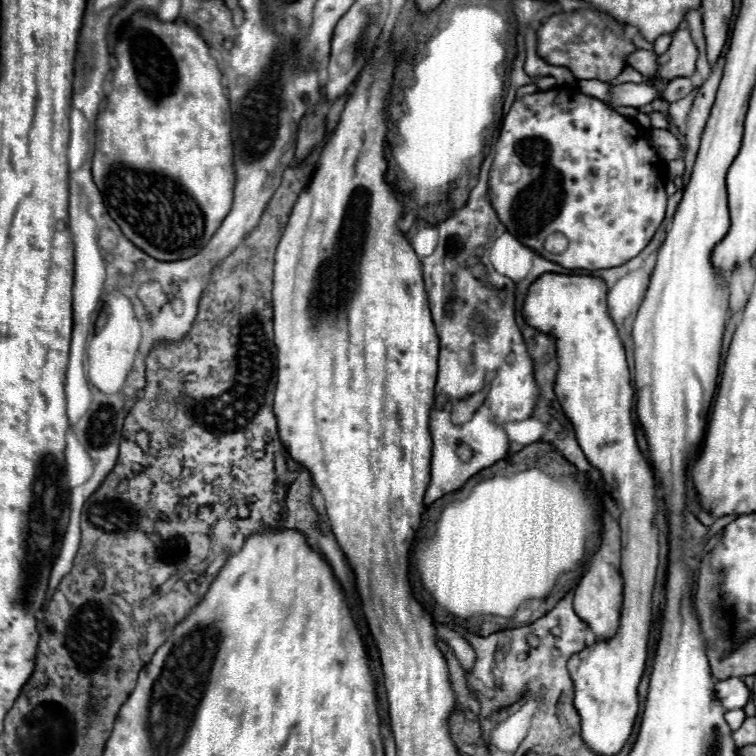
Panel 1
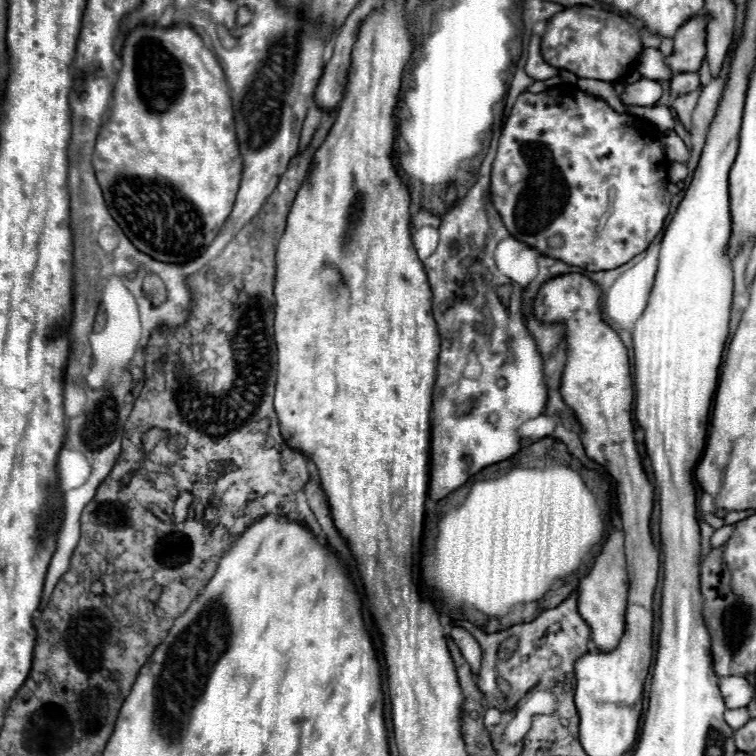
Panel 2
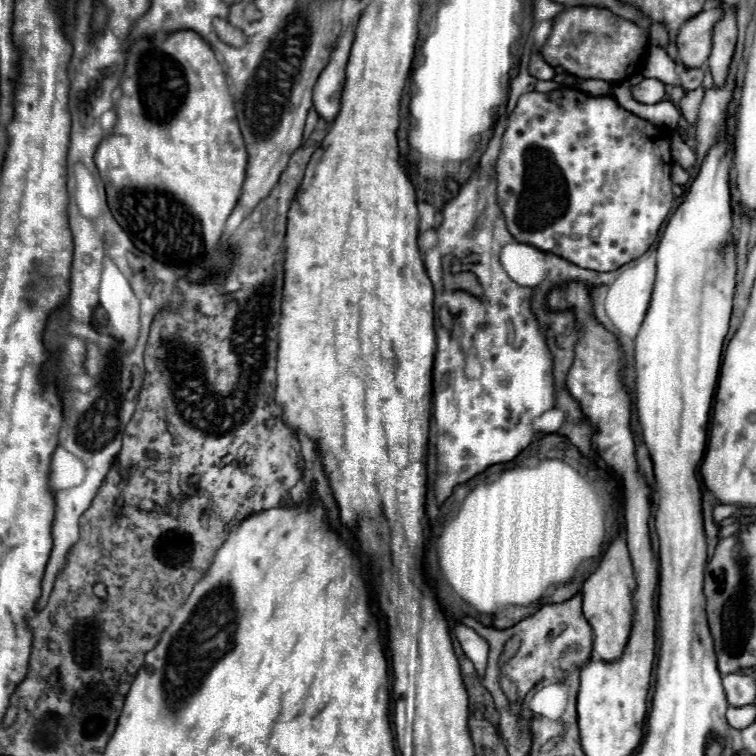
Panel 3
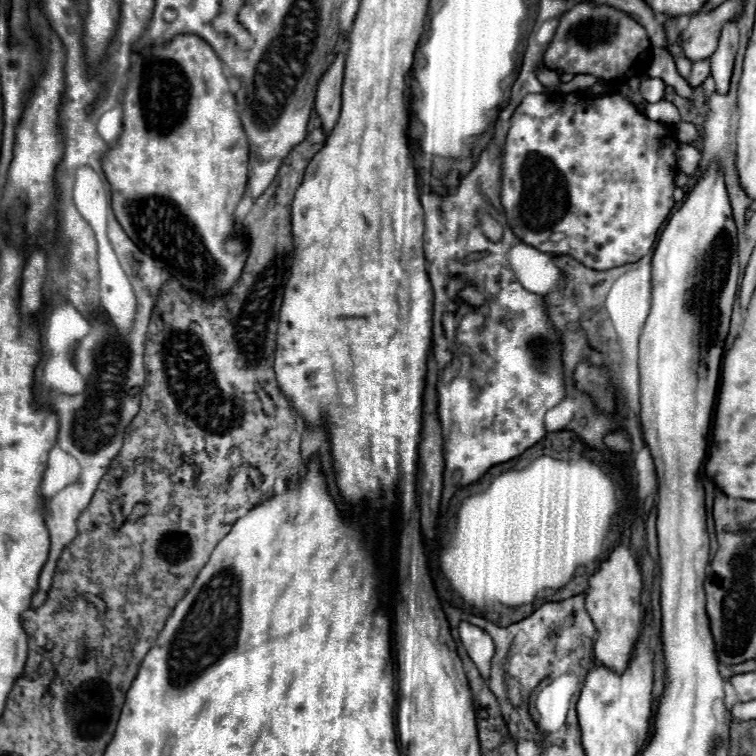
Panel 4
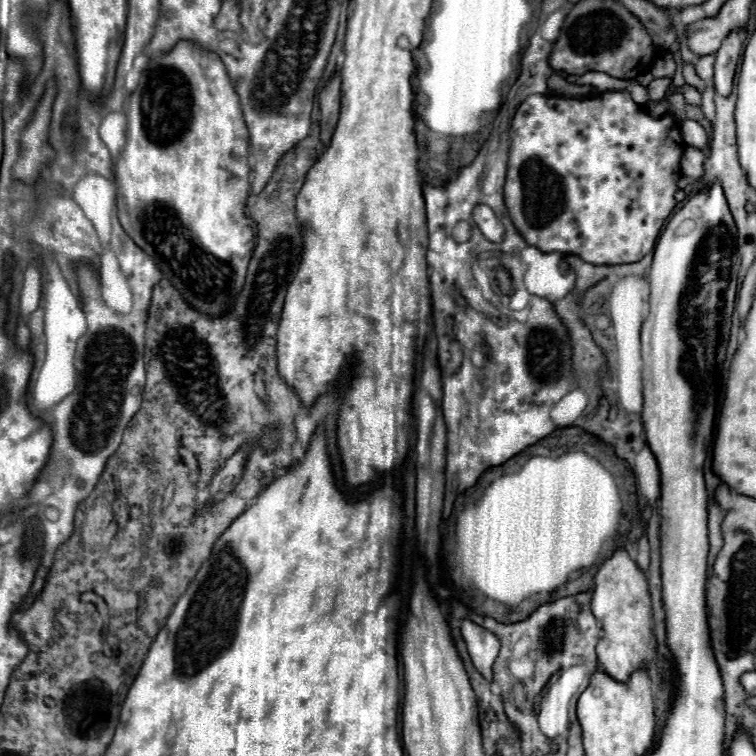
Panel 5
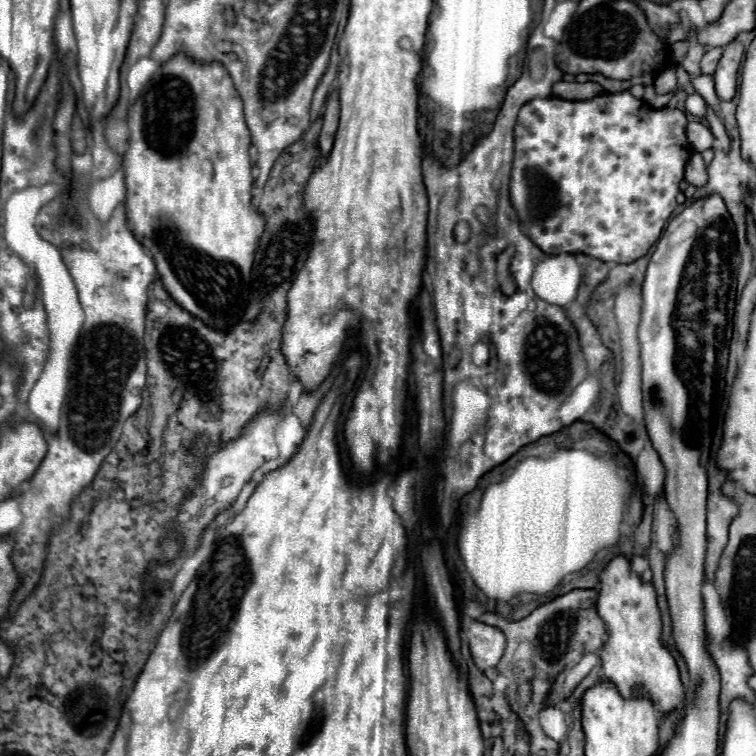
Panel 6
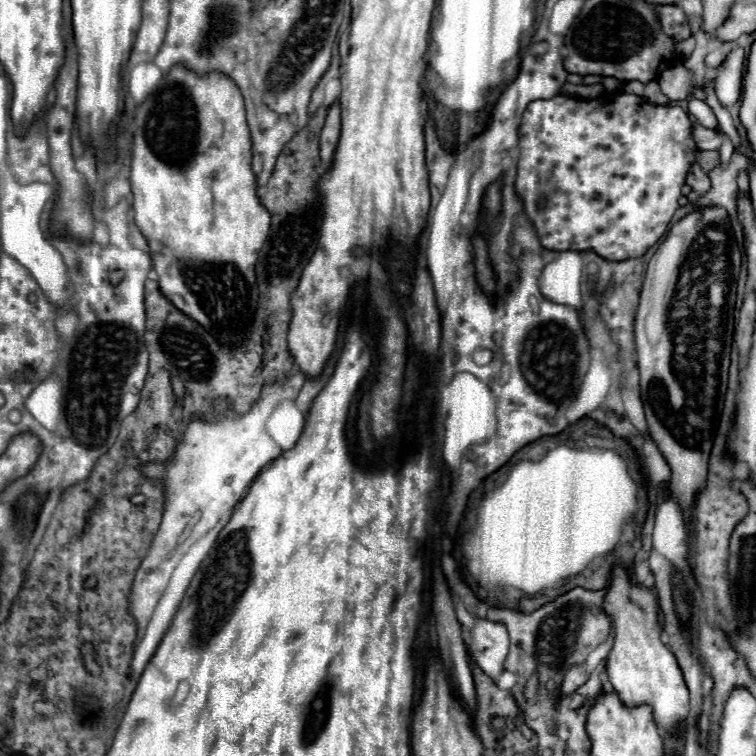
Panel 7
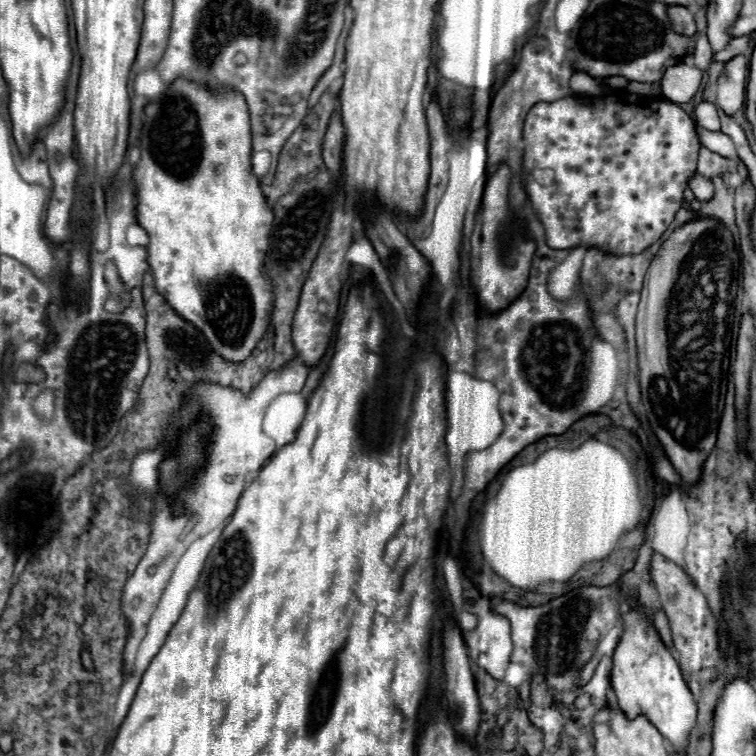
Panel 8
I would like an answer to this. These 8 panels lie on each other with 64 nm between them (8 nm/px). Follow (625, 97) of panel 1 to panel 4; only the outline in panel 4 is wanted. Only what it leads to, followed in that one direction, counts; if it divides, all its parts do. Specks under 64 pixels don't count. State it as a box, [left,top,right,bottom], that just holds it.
[638,78,666,104]

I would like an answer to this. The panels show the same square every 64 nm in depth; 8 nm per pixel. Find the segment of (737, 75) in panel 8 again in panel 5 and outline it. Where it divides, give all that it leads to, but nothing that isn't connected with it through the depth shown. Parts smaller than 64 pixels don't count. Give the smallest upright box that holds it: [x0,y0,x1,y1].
[714,30,742,96]

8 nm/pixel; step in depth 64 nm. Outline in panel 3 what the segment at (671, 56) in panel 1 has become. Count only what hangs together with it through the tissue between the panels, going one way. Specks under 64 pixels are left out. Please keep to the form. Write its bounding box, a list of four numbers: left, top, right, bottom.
[676,8,722,68]

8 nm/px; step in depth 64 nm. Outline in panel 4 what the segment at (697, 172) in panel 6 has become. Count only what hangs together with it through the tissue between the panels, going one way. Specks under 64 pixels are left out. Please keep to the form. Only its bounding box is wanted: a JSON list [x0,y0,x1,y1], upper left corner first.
[676,142,700,174]

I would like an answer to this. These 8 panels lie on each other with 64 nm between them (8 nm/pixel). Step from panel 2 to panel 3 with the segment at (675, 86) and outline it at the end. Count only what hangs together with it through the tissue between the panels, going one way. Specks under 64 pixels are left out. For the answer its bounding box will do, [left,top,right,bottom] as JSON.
[678,66,706,92]

